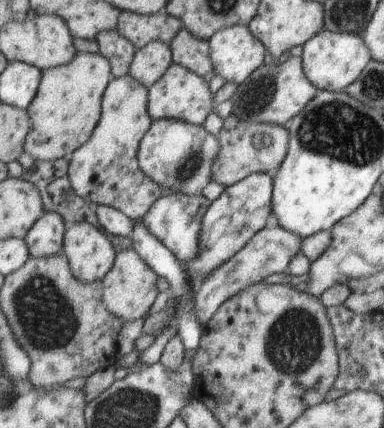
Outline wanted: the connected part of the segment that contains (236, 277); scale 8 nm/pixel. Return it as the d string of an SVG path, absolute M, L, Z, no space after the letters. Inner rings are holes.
M277 225L273 228L263 227L255 234L247 246L225 261L215 272L209 273L192 296L192 310L197 322L203 326L217 307L236 292L263 280L266 276L286 272L289 259L293 253L300 251L300 238L292 232L283 230Z

